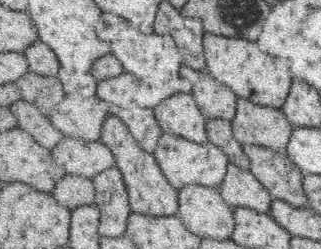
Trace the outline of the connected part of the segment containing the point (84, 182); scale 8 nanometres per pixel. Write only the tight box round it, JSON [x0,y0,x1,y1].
[53,176,95,210]

